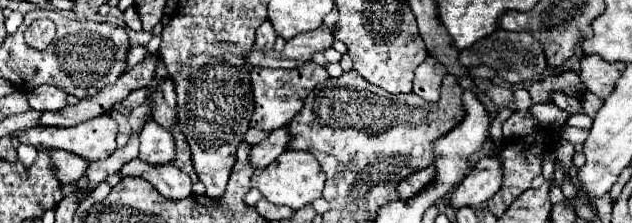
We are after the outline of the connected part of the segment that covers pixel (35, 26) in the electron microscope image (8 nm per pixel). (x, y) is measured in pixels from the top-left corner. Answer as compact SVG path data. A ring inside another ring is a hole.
M39 18L25 30L25 40L37 50L43 50L53 40L53 36L55 36L55 24L49 18Z

